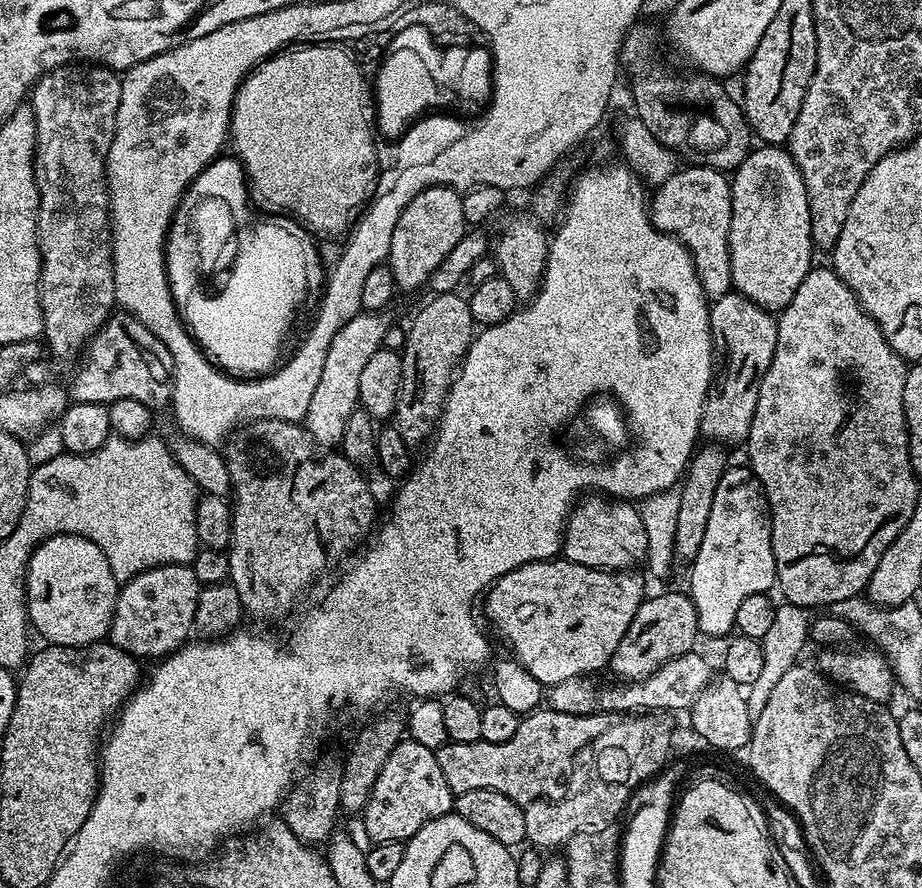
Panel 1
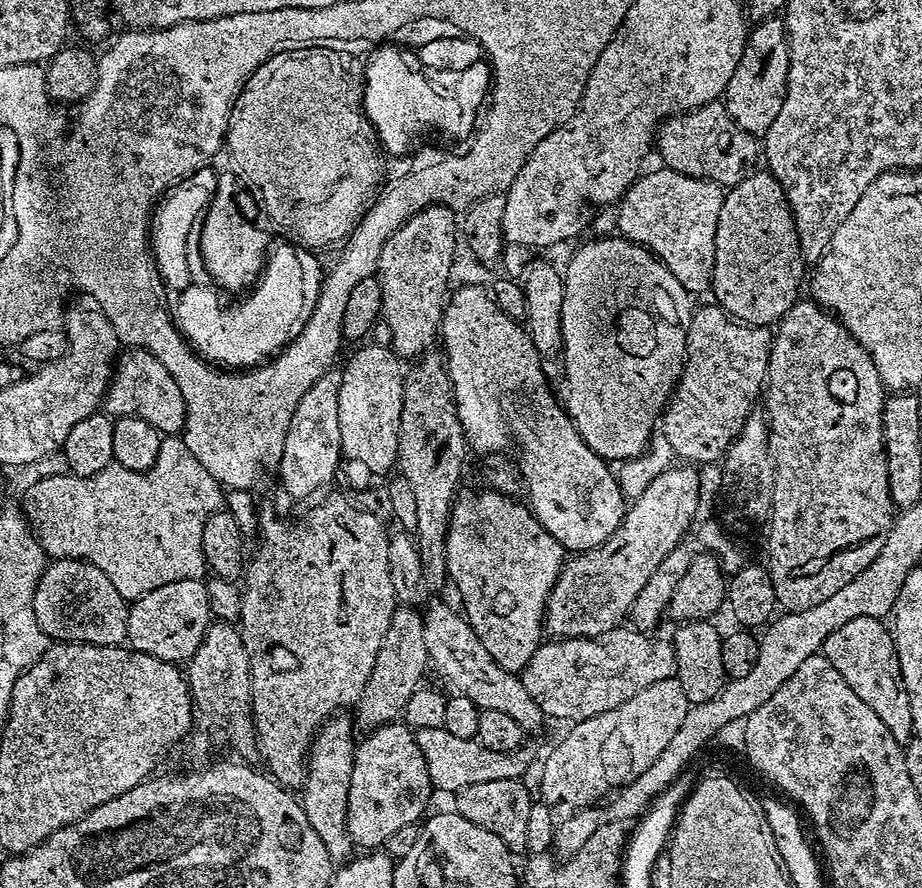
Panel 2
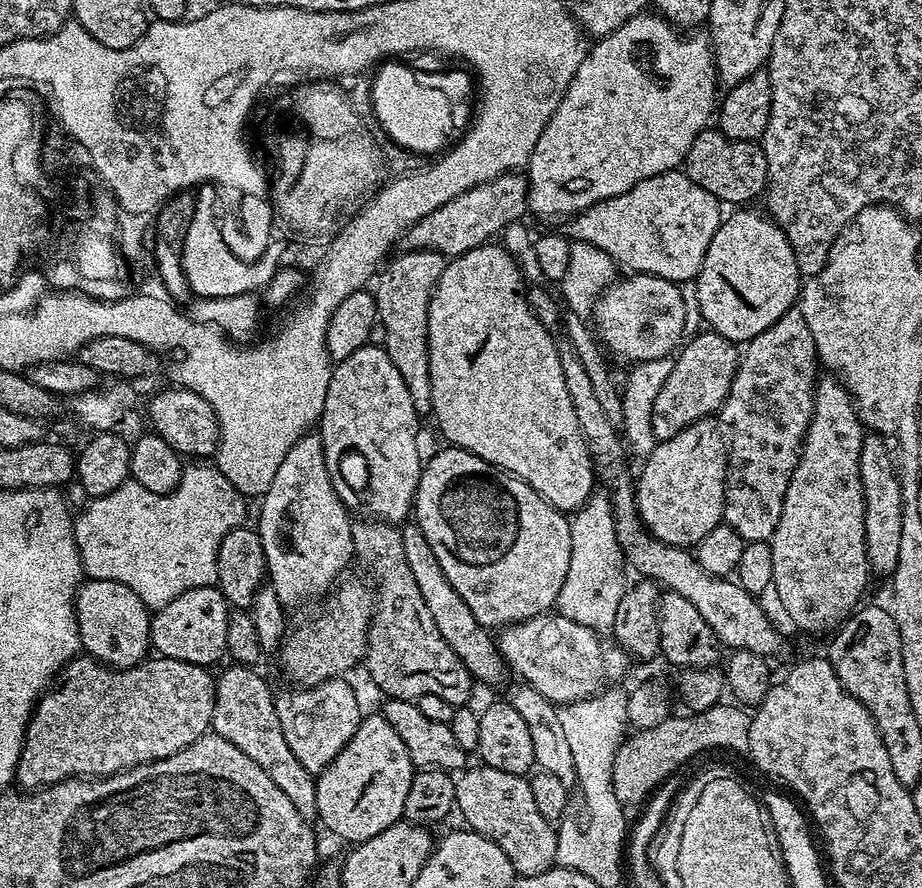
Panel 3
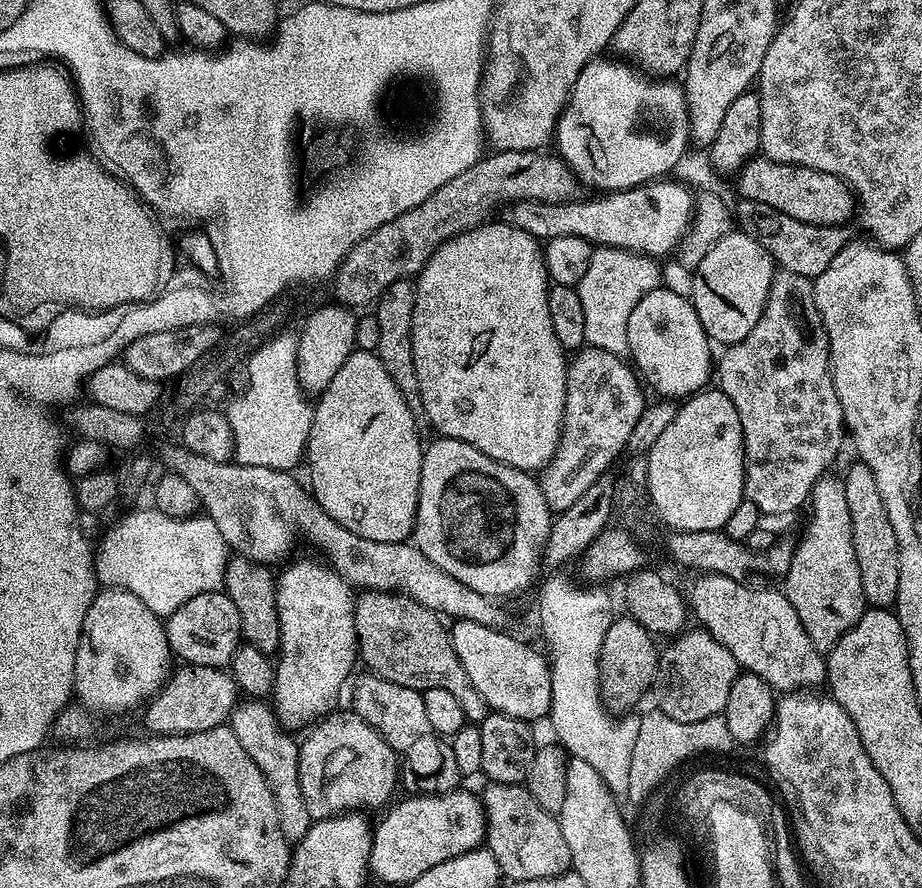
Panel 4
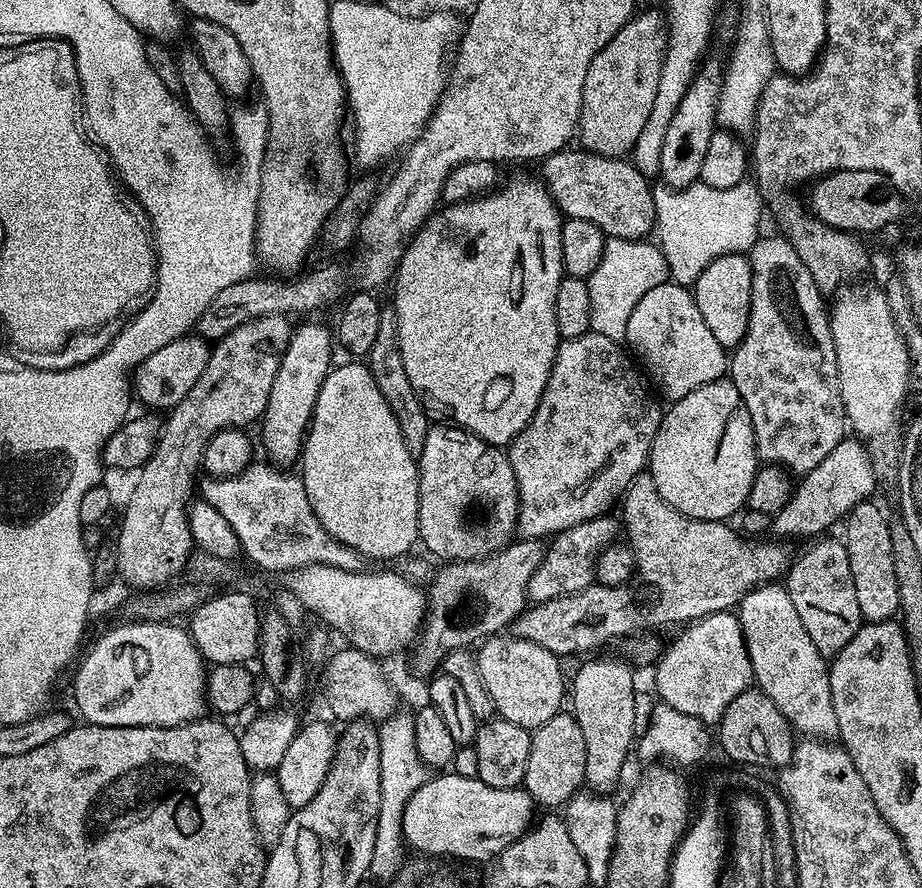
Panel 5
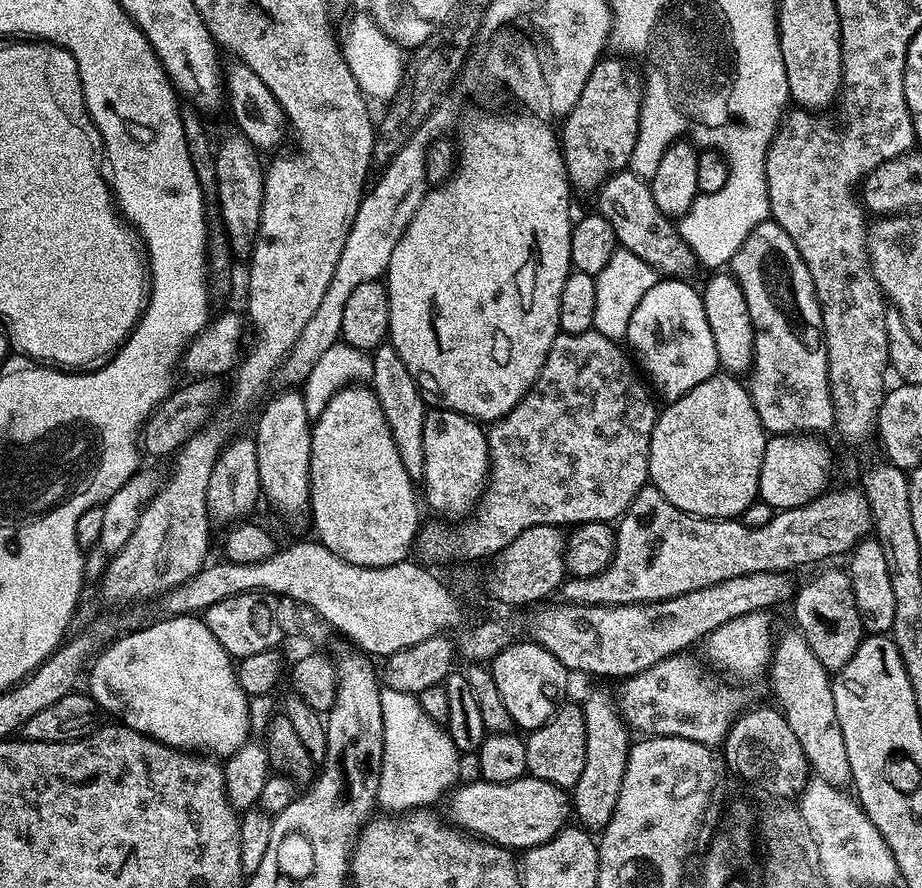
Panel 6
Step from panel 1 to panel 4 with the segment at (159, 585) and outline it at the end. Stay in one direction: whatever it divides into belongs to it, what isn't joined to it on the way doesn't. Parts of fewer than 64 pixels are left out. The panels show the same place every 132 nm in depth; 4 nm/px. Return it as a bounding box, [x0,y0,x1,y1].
[164,590,242,668]

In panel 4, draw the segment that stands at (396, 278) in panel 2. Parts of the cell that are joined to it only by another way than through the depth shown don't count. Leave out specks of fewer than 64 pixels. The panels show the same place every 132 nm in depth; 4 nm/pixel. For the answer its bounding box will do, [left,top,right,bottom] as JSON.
[374,279,428,426]

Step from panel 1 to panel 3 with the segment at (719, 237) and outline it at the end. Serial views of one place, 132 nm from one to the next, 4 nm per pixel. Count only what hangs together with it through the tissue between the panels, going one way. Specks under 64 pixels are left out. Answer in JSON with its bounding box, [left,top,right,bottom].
[563,171,722,286]

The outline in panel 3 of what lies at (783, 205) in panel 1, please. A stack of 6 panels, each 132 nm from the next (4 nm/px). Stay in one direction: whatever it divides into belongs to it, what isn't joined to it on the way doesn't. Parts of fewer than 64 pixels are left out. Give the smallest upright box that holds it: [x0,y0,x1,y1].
[696,210,802,342]

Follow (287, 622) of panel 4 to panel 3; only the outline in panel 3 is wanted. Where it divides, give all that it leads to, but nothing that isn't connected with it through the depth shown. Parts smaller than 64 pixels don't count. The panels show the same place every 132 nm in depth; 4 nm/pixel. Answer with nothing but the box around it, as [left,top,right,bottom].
[259,435,354,606]

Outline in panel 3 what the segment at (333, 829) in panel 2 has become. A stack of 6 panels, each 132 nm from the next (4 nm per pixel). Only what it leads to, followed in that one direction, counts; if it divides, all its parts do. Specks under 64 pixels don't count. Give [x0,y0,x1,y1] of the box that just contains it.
[274,677,363,774]

